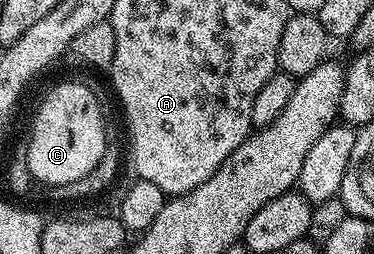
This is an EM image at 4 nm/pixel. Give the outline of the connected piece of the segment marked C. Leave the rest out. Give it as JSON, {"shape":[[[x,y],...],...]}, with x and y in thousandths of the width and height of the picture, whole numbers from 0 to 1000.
{"shape":[[[217,315],[158,327],[110,406],[96,406],[70,614],[91,705],[123,717],[120,732],[134,740],[233,693],[275,614],[278,465],[275,417]]]}

